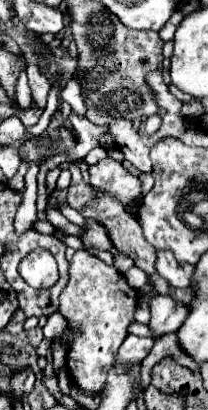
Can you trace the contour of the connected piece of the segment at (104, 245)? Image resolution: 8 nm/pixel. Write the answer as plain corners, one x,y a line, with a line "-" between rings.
88,220
90,222
90,228
84,232
84,238
82,242
88,246
88,248
98,248
98,250
110,250
110,238
106,234
106,230
102,226
98,226
94,220

